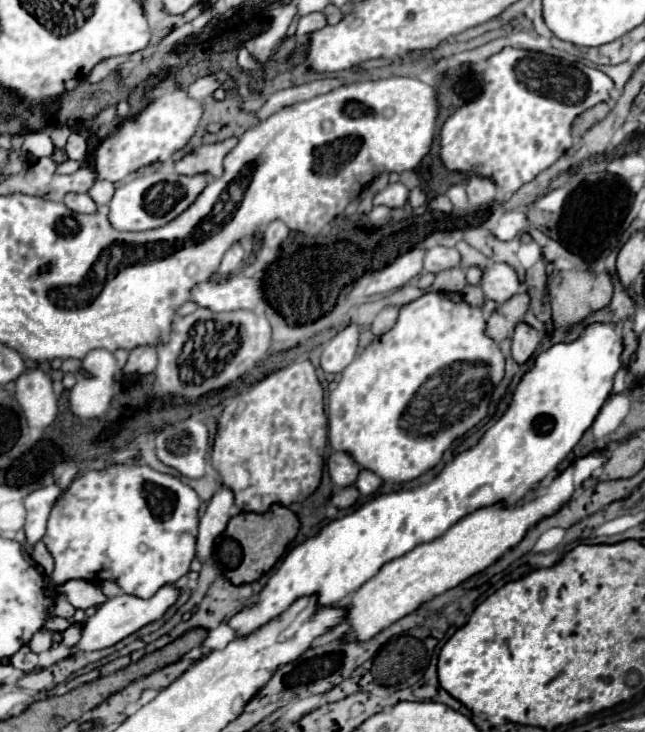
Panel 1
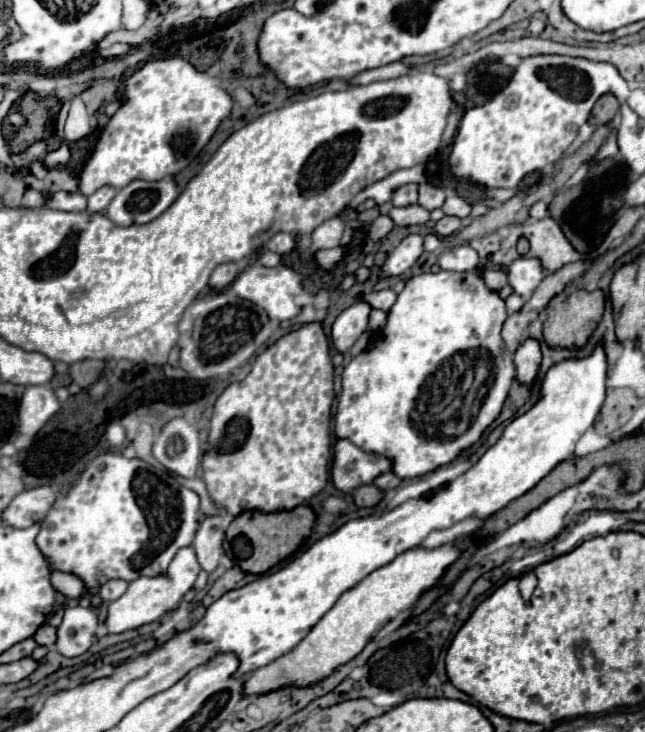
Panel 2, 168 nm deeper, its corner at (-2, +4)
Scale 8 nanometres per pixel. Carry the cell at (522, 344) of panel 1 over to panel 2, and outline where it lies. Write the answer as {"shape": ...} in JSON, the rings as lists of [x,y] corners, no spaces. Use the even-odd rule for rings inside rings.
{"shape":[[[527,339],[515,353],[515,367],[517,367],[517,381],[523,387],[531,387],[541,369],[541,349],[535,339]]]}

